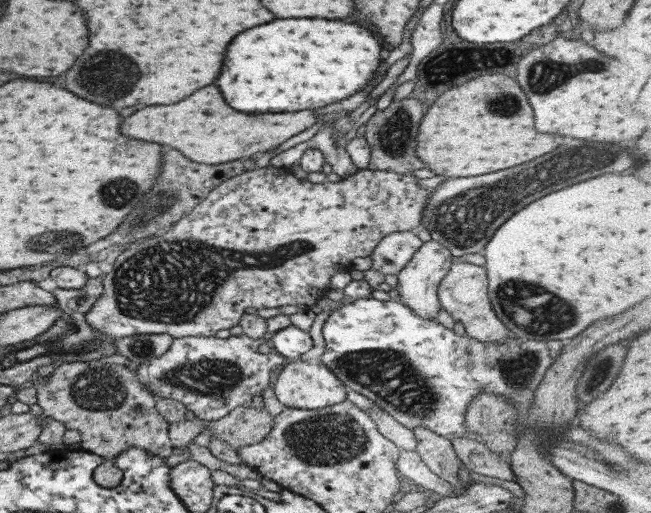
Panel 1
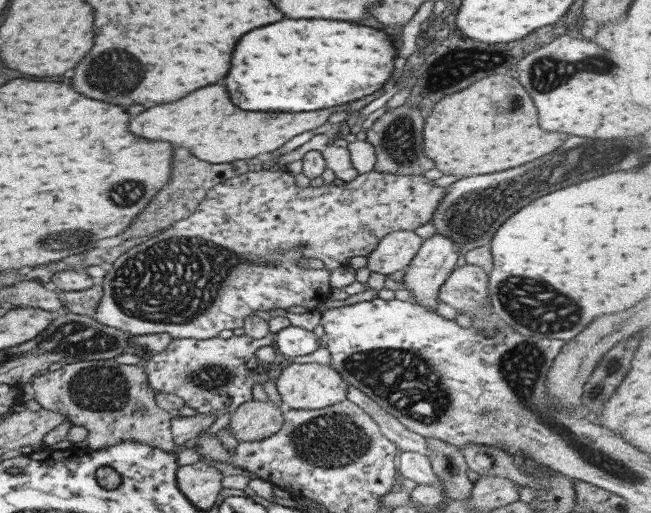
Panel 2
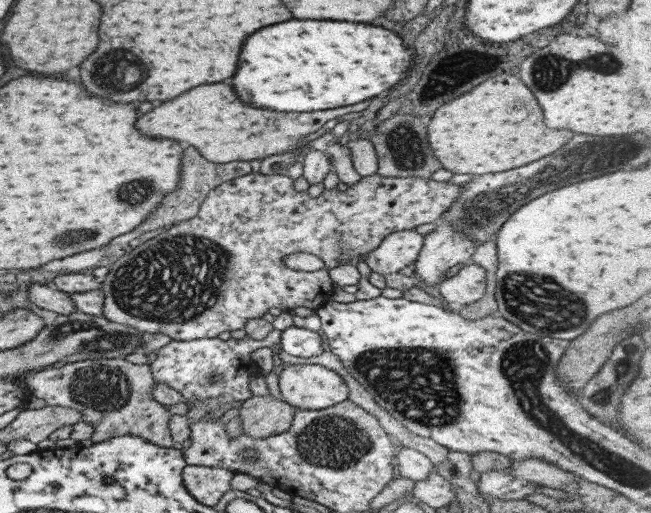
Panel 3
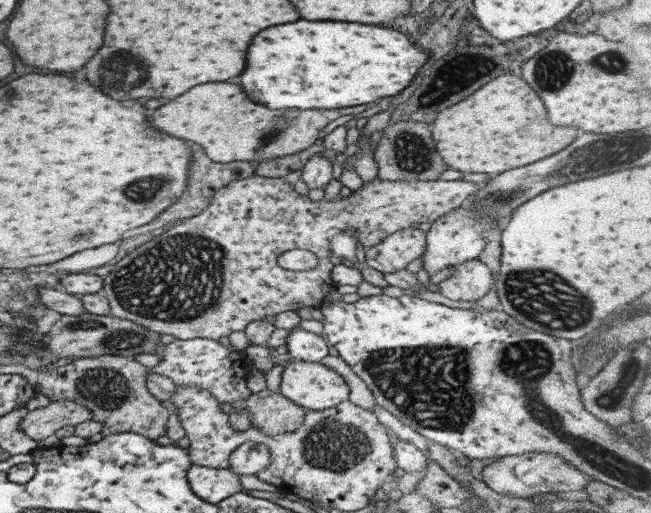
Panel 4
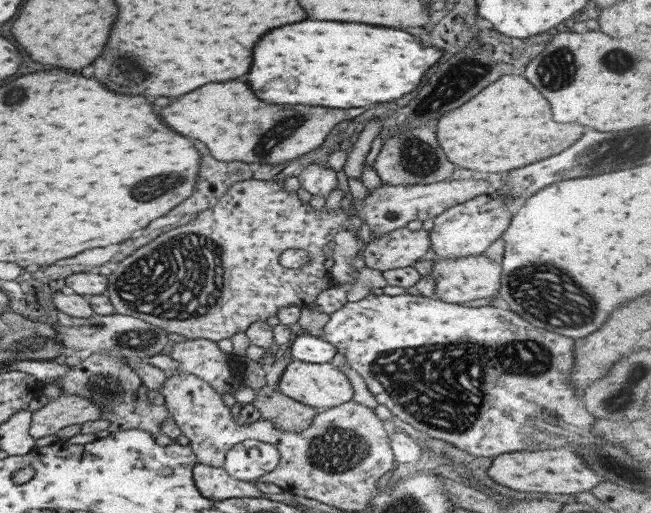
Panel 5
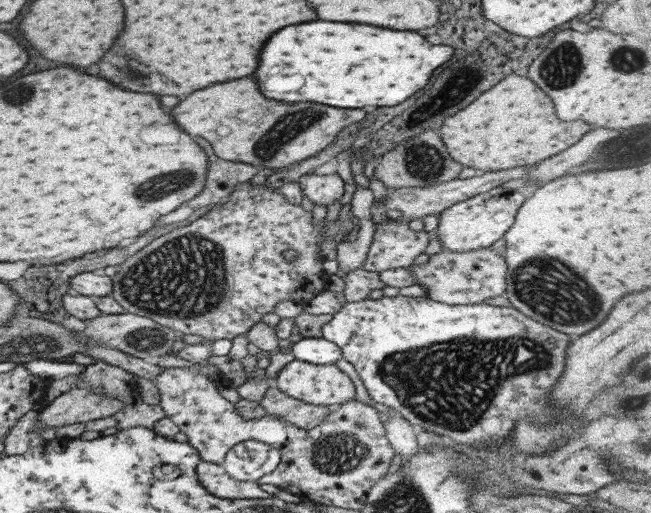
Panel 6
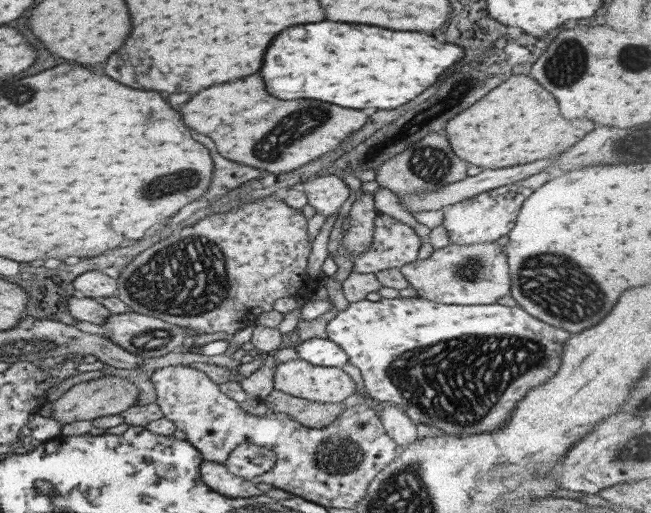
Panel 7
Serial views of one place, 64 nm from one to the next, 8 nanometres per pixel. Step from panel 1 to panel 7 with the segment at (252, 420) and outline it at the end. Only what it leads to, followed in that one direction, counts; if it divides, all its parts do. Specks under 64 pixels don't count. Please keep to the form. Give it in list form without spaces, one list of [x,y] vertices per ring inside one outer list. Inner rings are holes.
[[[272,390],[262,401],[265,402],[269,412],[290,415],[306,427],[328,426],[344,412],[344,408],[347,408],[343,401],[339,403],[309,401],[278,390]]]

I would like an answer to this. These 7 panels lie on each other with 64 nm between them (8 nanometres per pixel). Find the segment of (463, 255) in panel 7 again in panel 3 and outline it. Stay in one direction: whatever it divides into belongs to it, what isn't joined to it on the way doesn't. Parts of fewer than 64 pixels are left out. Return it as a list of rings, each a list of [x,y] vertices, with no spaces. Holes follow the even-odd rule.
[[[476,263],[464,266],[454,276],[440,282],[438,287],[446,302],[465,306],[484,296],[486,270]]]

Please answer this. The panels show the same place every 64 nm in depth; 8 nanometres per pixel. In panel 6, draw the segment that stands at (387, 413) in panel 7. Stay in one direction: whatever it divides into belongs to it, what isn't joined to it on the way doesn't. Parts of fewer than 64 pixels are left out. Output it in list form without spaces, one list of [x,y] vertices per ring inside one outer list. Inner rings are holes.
[[[390,411],[384,419],[385,432],[390,445],[394,447],[394,452],[403,460],[416,455],[419,451],[416,441],[417,429],[410,424],[410,421],[395,411]]]

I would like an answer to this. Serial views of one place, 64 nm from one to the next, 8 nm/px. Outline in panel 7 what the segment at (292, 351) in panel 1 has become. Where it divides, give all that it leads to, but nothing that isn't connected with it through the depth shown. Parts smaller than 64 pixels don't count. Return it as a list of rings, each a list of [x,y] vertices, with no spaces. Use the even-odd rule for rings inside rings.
[[[310,338],[304,342],[295,343],[300,359],[316,366],[343,367],[348,355],[330,339]]]

